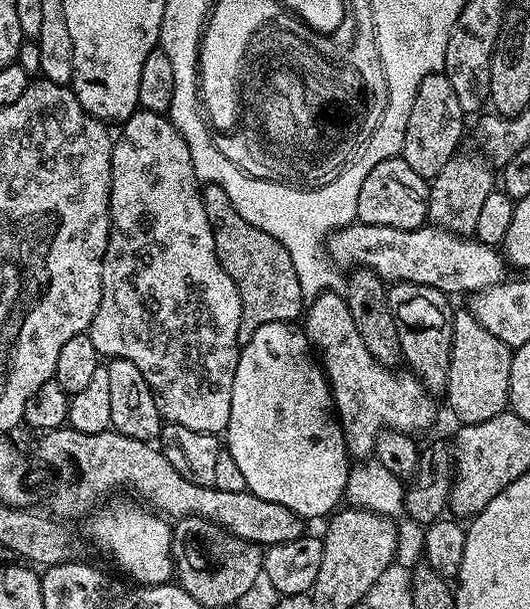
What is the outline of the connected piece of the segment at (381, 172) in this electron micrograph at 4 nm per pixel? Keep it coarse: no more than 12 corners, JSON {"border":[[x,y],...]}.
{"border":[[400,156],[359,189],[357,220],[399,230],[429,220],[429,184]]}

